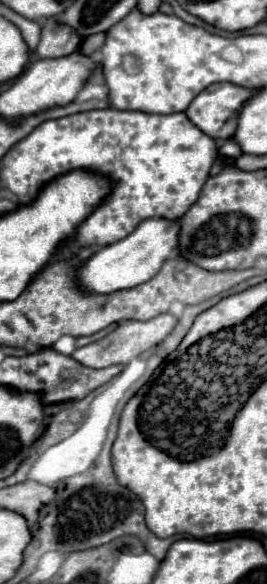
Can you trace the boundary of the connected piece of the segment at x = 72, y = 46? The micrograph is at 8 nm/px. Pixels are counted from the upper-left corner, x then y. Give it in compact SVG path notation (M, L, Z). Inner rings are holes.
M56 18L42 22L42 38L36 48L38 58L62 58L78 50L82 38L74 36L70 28L58 28Z

